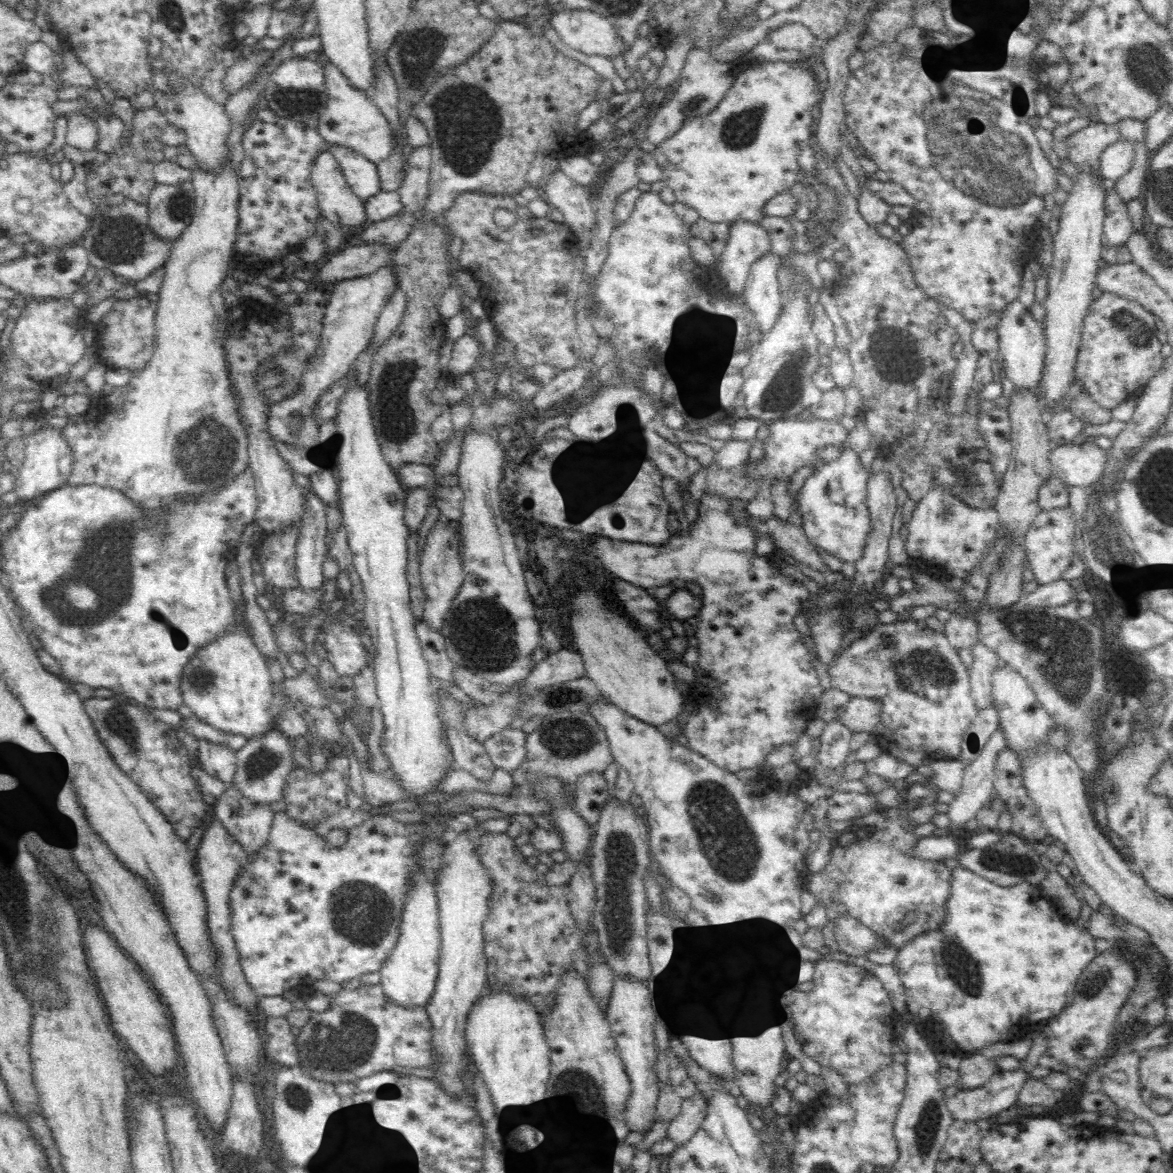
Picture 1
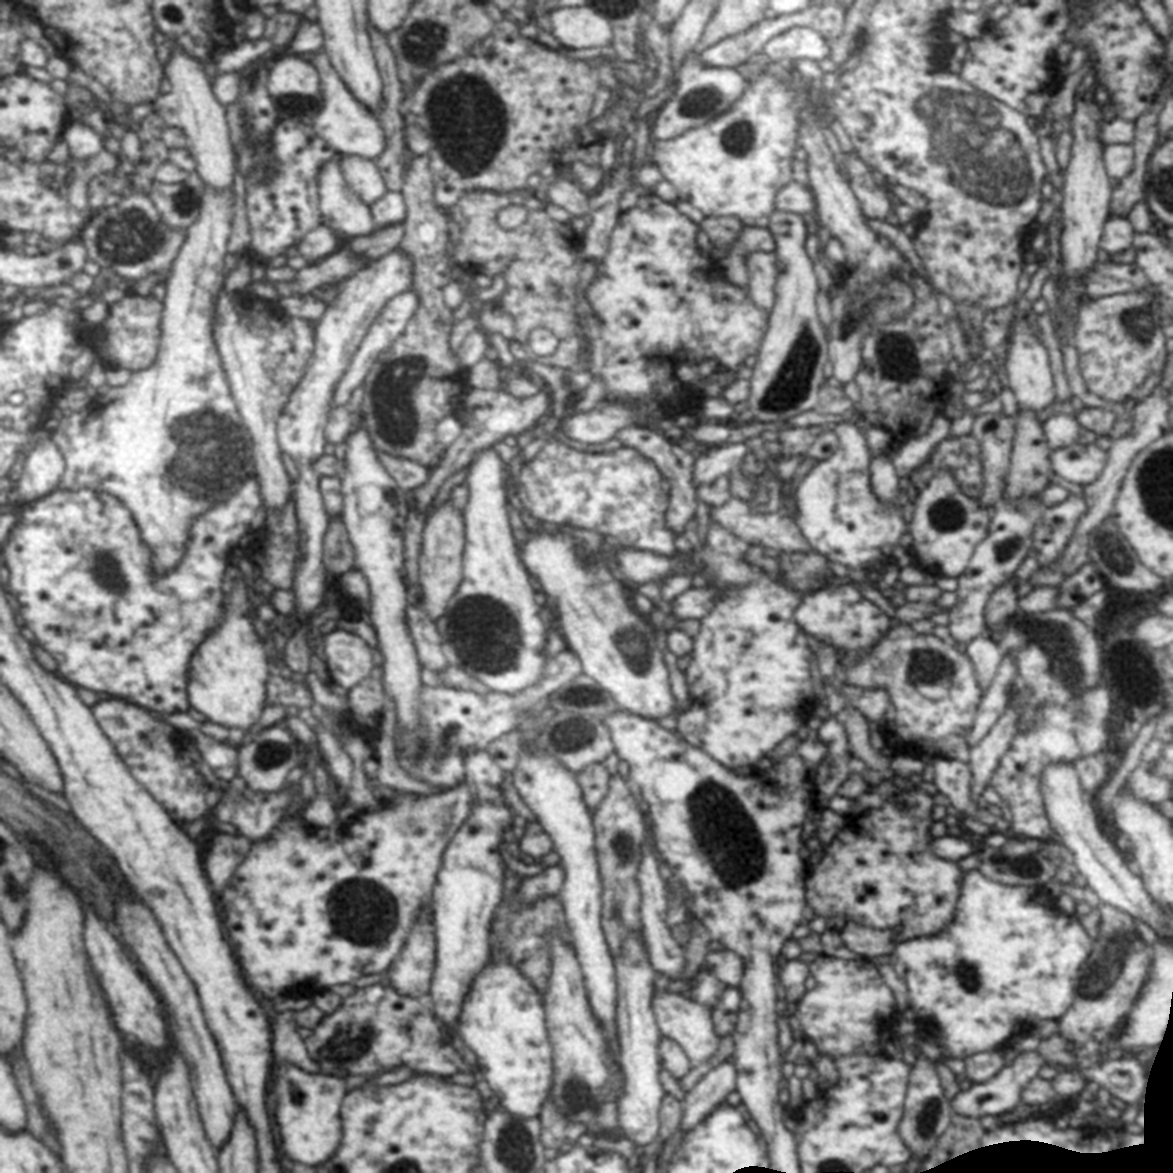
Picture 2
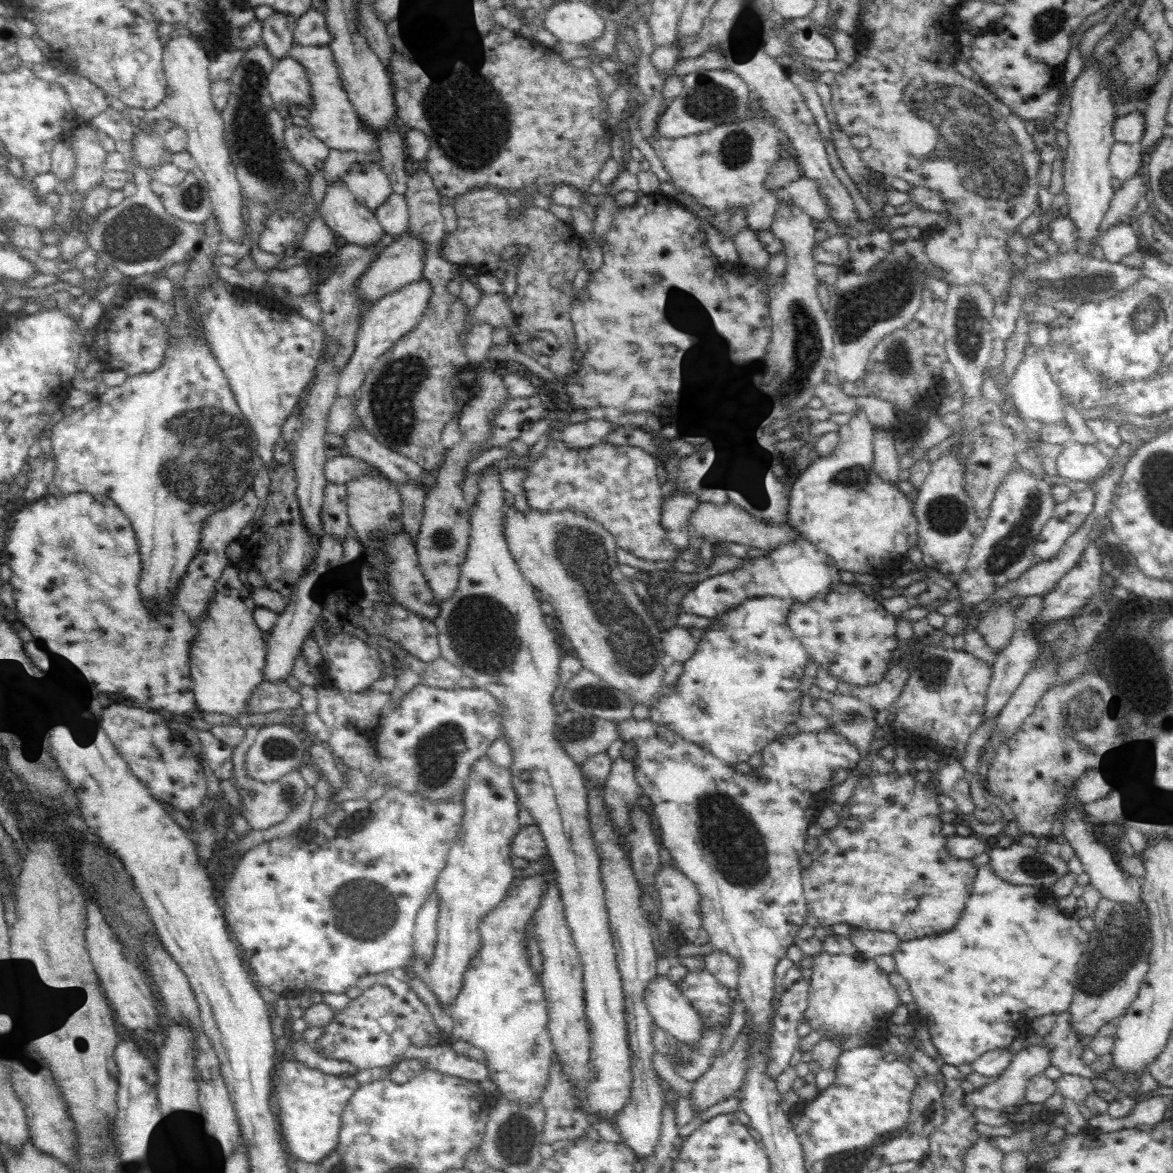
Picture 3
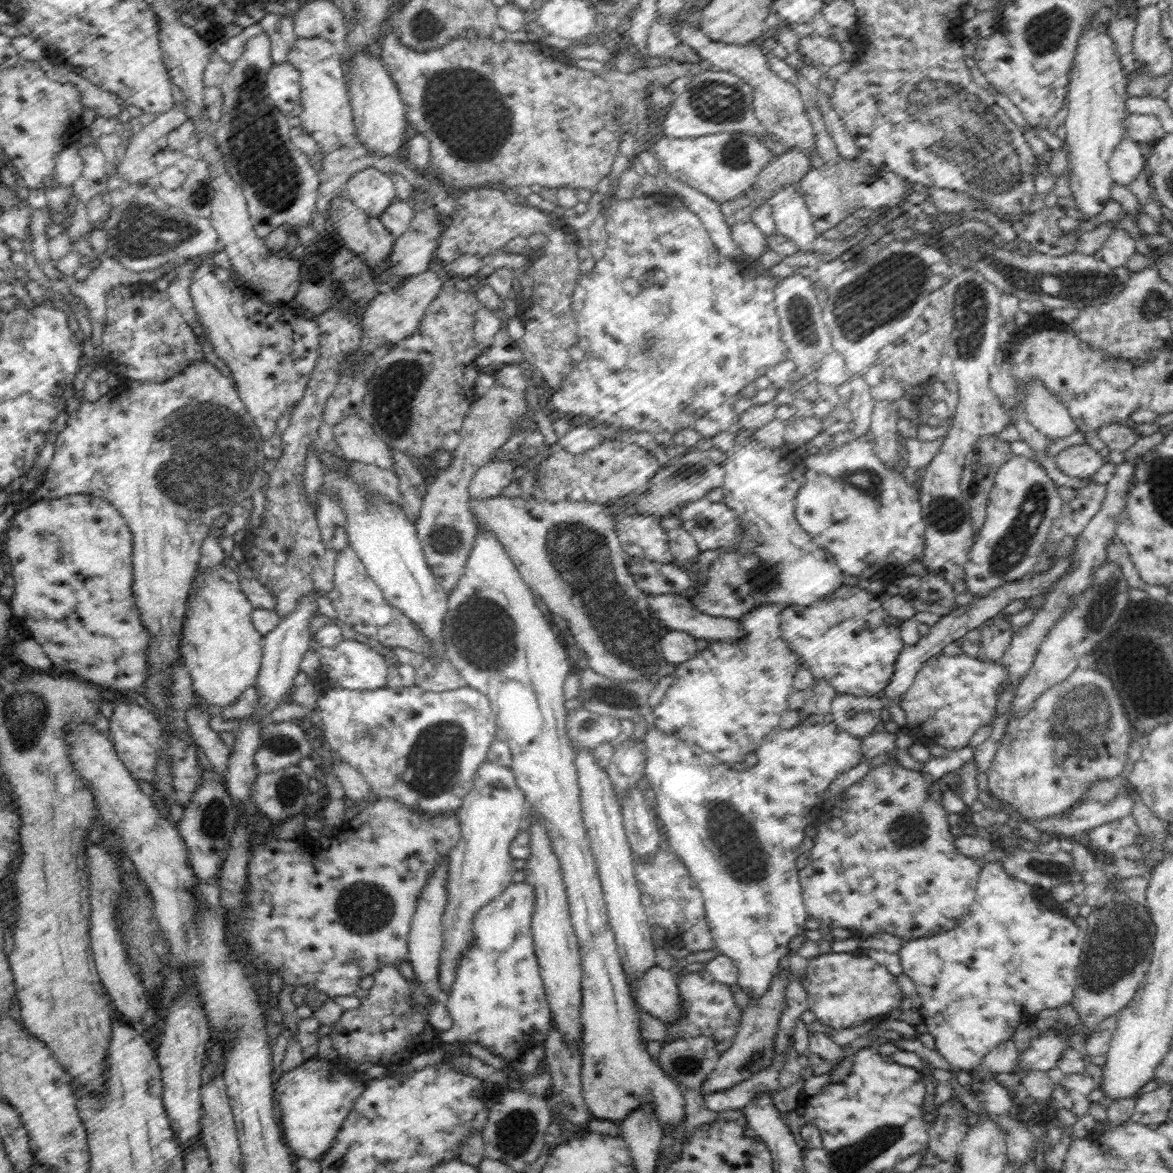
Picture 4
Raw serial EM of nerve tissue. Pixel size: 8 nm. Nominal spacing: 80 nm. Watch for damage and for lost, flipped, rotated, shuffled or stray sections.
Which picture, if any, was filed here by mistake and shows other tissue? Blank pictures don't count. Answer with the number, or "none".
none

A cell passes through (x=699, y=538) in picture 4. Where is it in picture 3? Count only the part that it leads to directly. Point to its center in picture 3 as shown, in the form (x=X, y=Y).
(x=720, y=523)

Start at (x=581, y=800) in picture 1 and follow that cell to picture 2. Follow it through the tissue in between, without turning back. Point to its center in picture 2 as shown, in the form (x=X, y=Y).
(x=593, y=782)

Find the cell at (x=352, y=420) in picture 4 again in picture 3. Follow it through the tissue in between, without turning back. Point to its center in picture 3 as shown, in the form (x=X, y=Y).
(x=362, y=445)

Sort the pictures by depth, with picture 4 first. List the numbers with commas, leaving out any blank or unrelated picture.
4, 3, 2, 1

